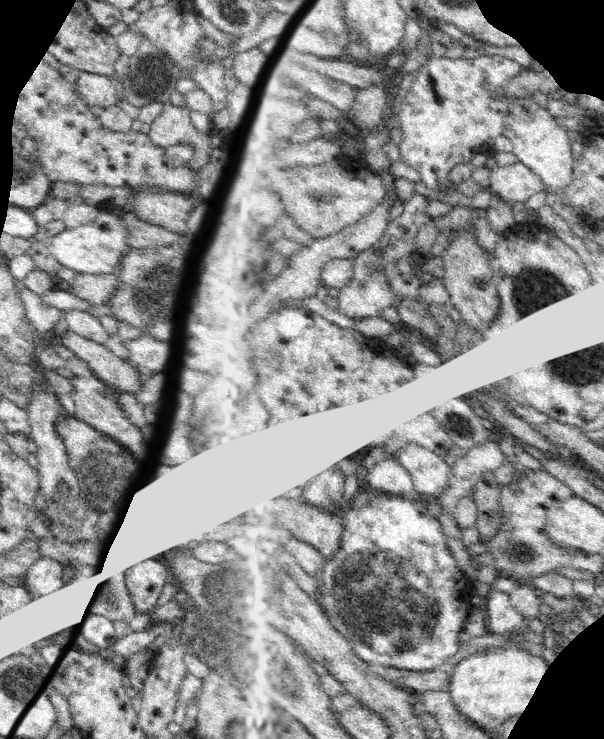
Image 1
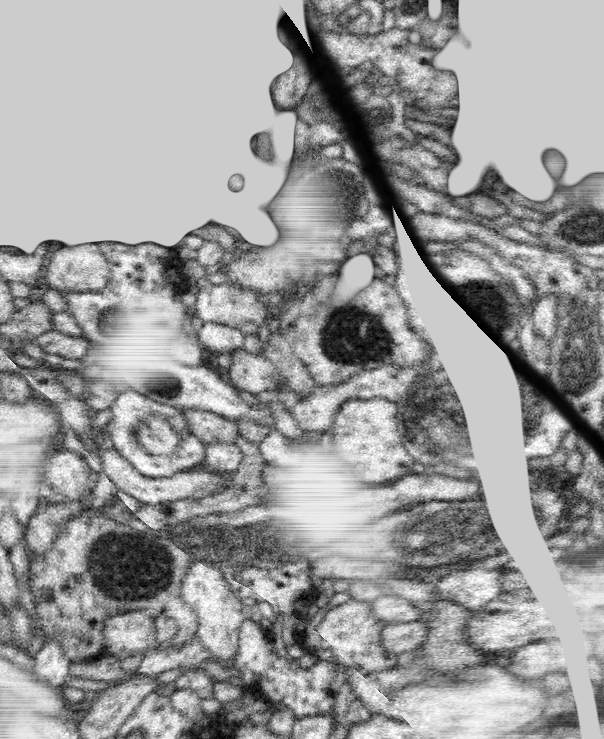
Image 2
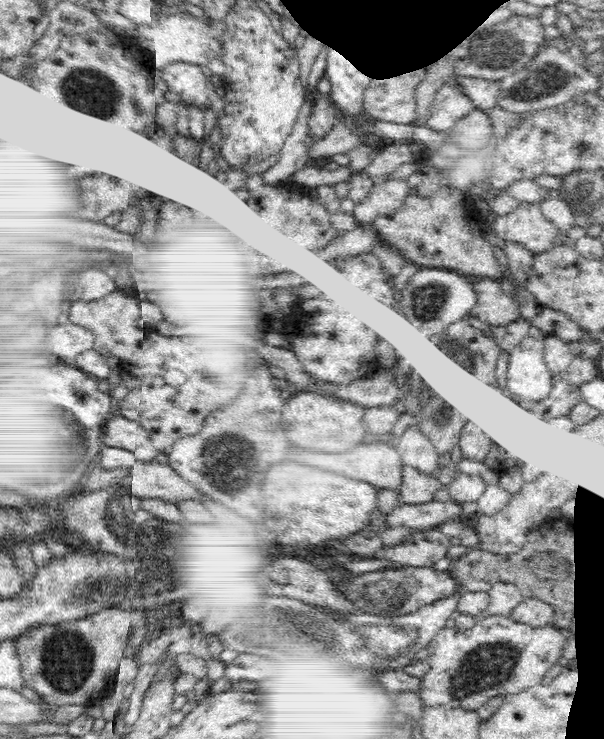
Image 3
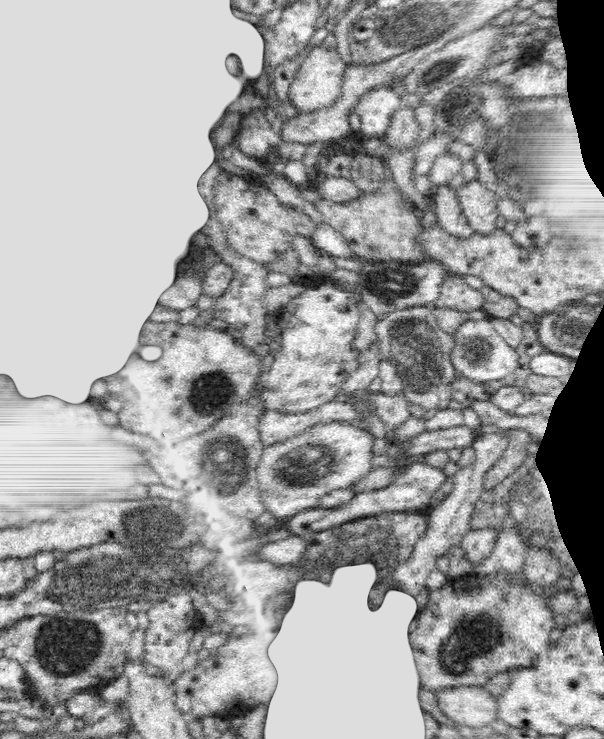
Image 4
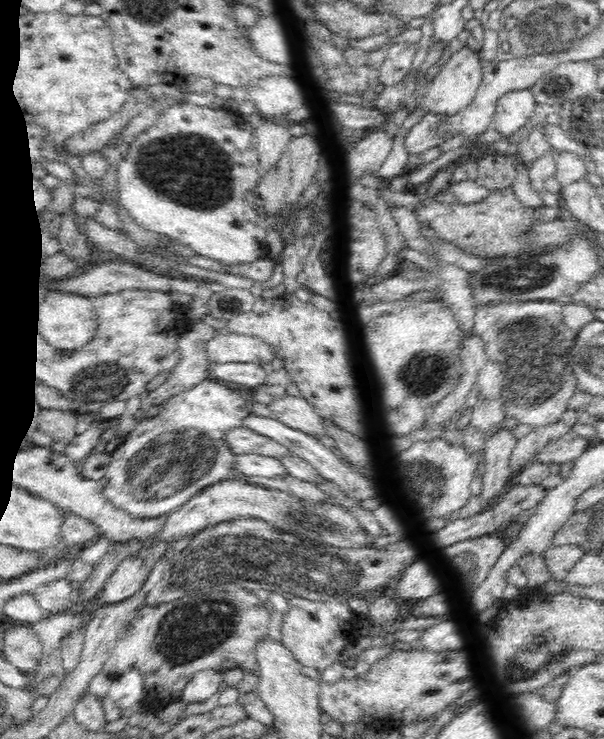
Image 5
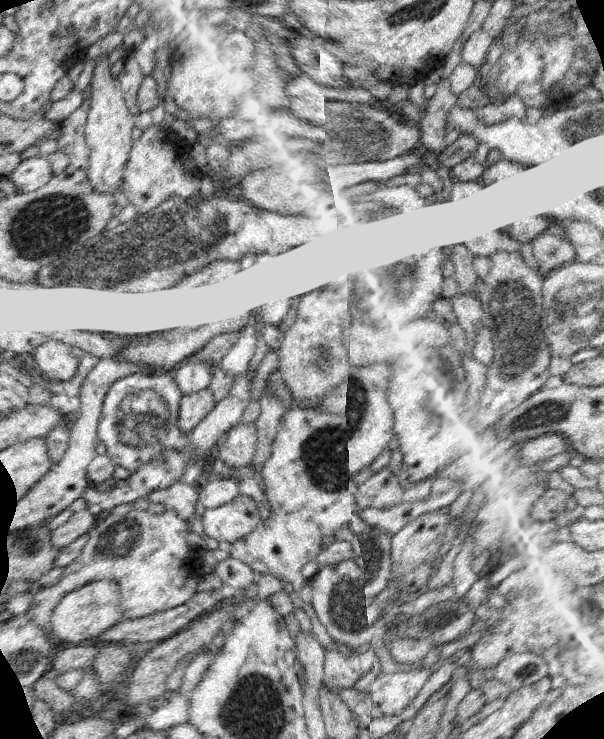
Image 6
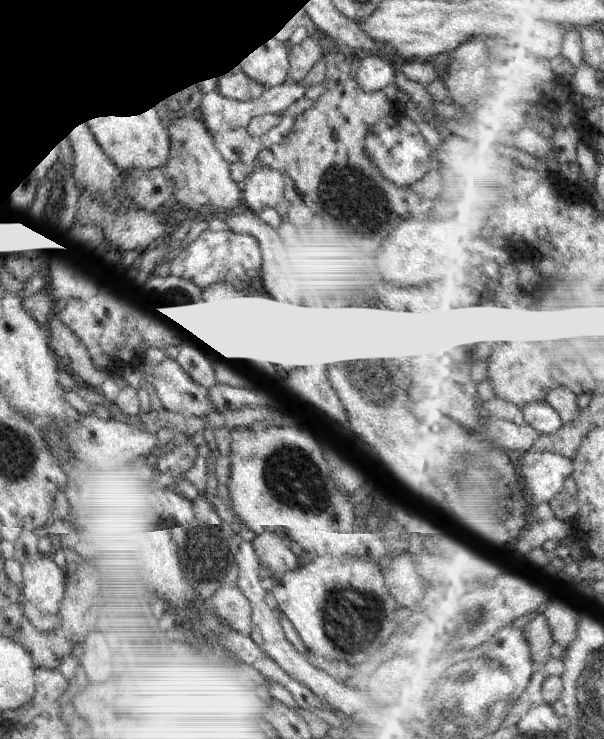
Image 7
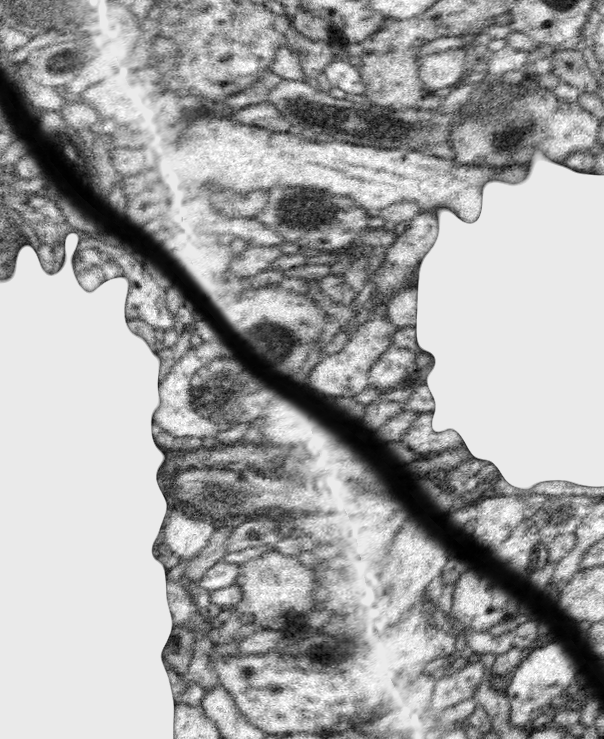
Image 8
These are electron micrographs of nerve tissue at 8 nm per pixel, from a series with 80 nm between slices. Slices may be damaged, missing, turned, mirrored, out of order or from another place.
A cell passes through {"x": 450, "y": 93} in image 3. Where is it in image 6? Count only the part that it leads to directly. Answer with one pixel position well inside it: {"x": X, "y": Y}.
{"x": 593, "y": 536}

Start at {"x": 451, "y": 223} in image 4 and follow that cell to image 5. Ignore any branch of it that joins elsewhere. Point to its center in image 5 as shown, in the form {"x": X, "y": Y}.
{"x": 581, "y": 204}

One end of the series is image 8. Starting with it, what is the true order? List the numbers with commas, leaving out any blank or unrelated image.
8, 7, 2, 6, 5, 4, 1, 3

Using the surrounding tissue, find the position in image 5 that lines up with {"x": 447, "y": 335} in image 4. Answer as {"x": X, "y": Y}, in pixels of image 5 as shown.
{"x": 578, "y": 333}

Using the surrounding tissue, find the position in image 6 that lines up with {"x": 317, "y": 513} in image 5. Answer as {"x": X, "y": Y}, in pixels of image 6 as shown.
{"x": 223, "y": 327}

